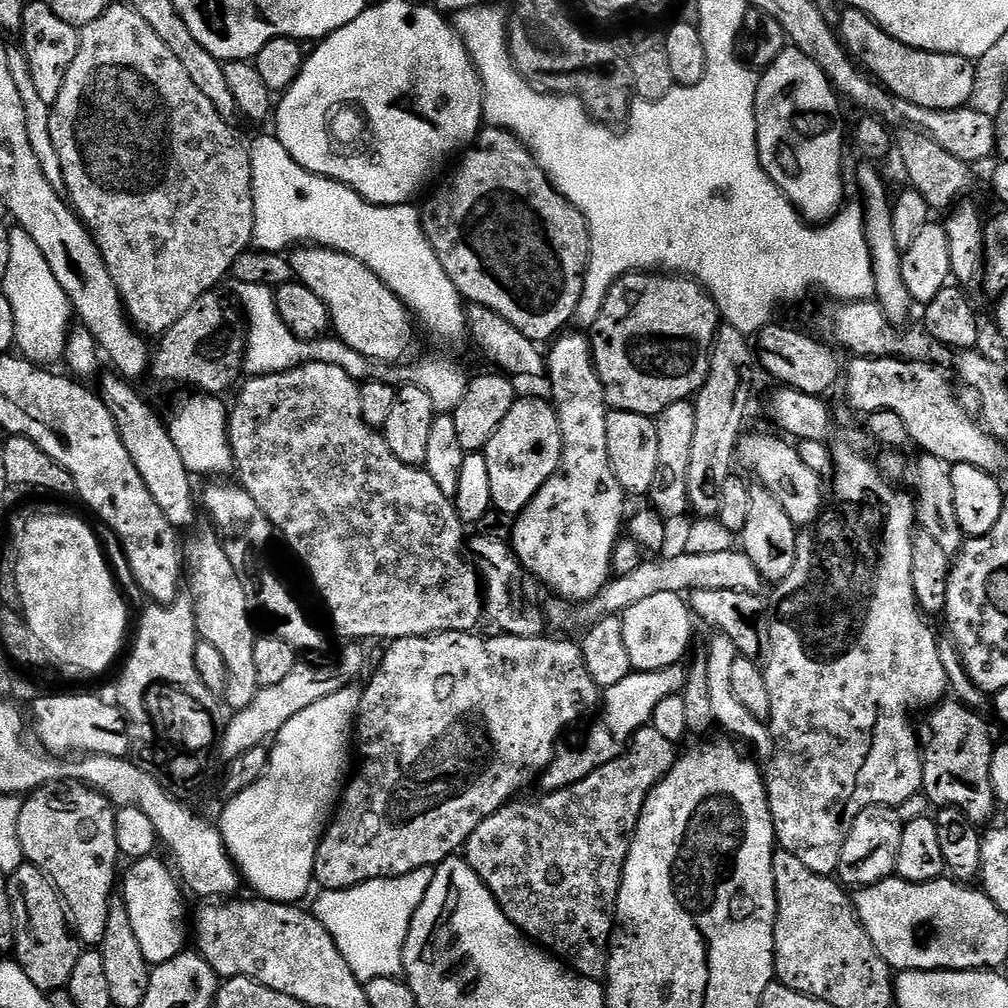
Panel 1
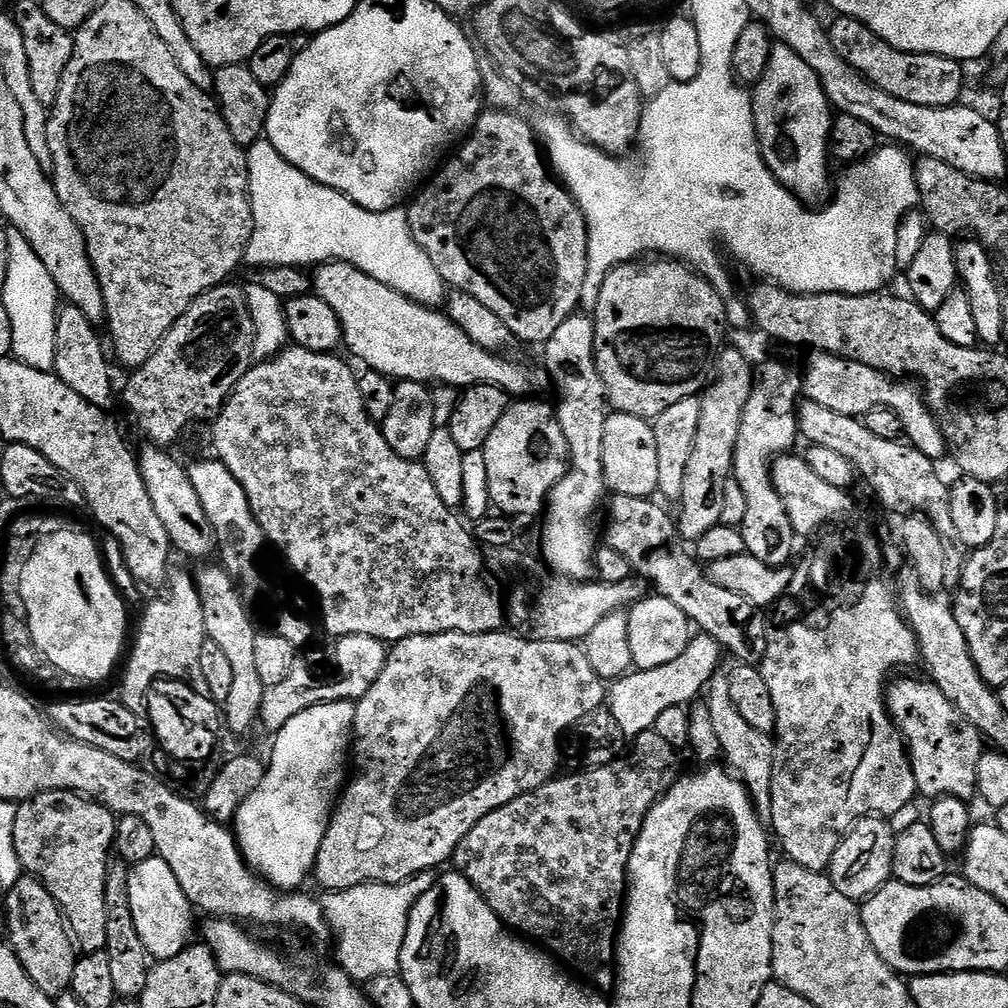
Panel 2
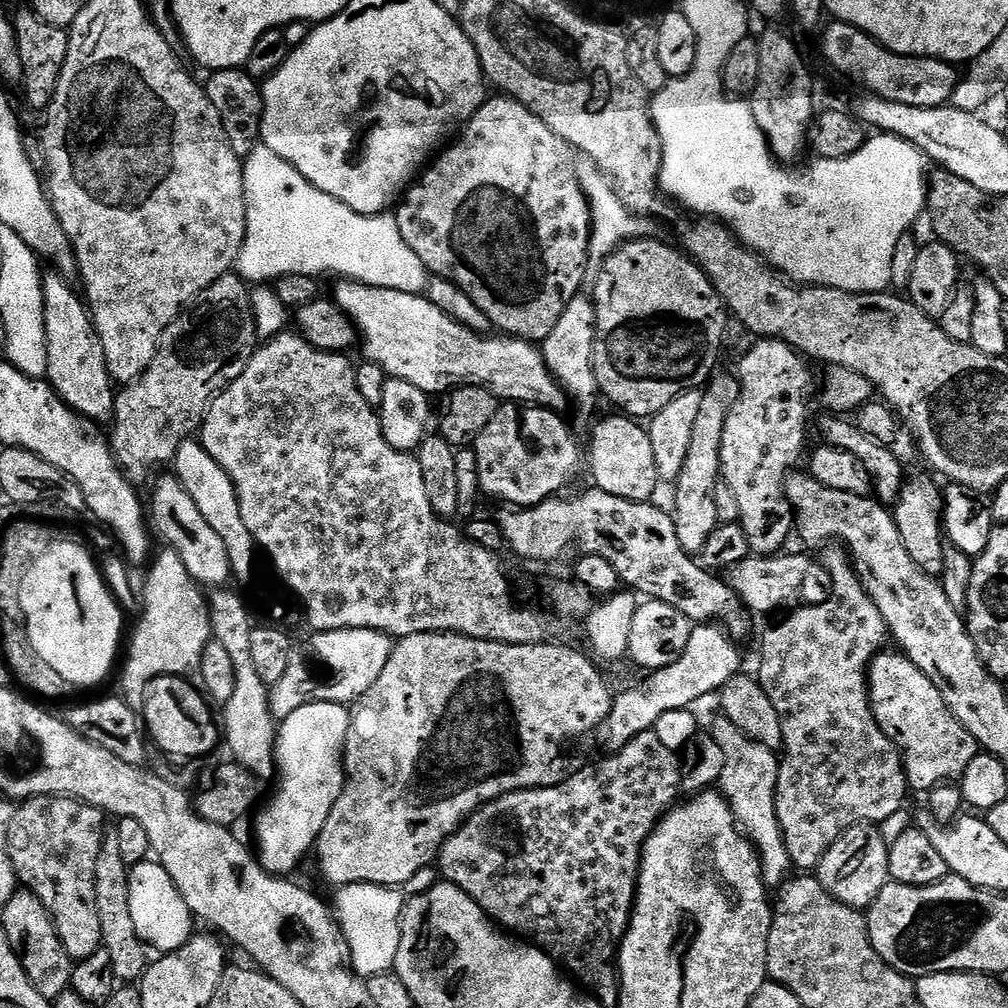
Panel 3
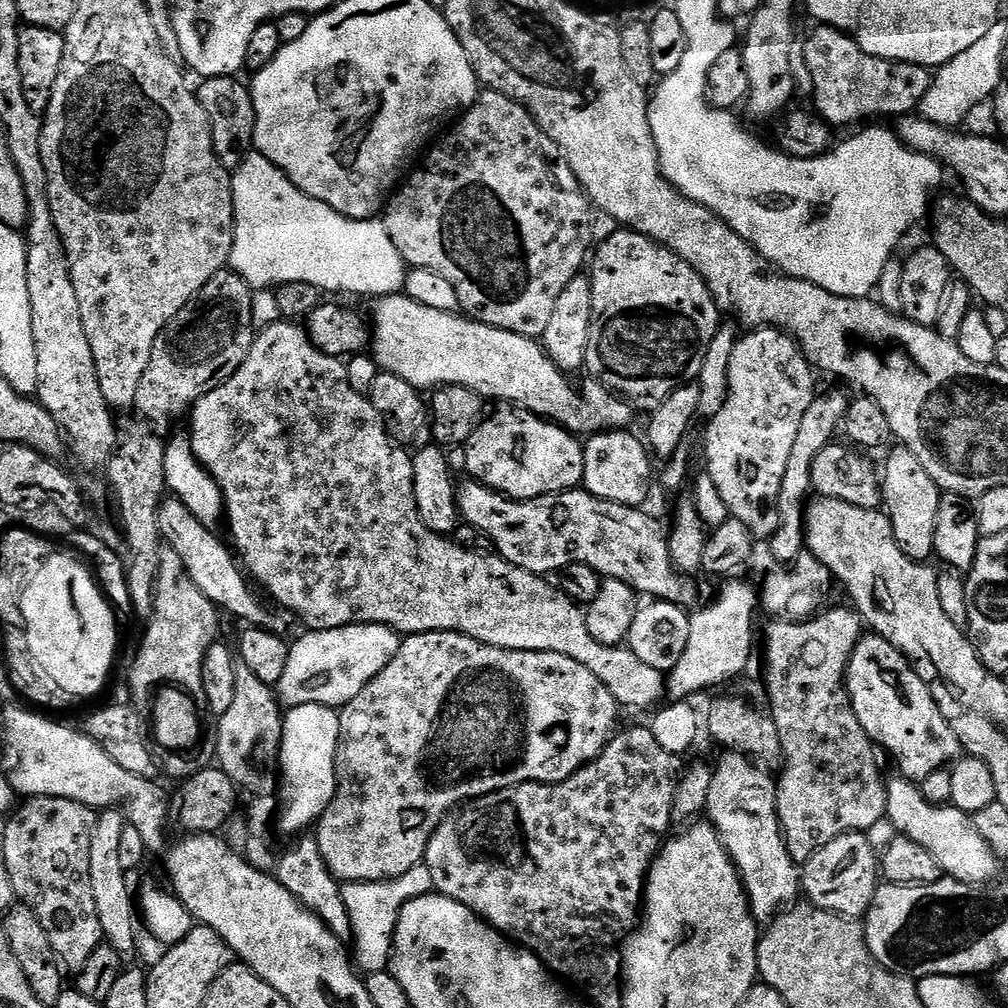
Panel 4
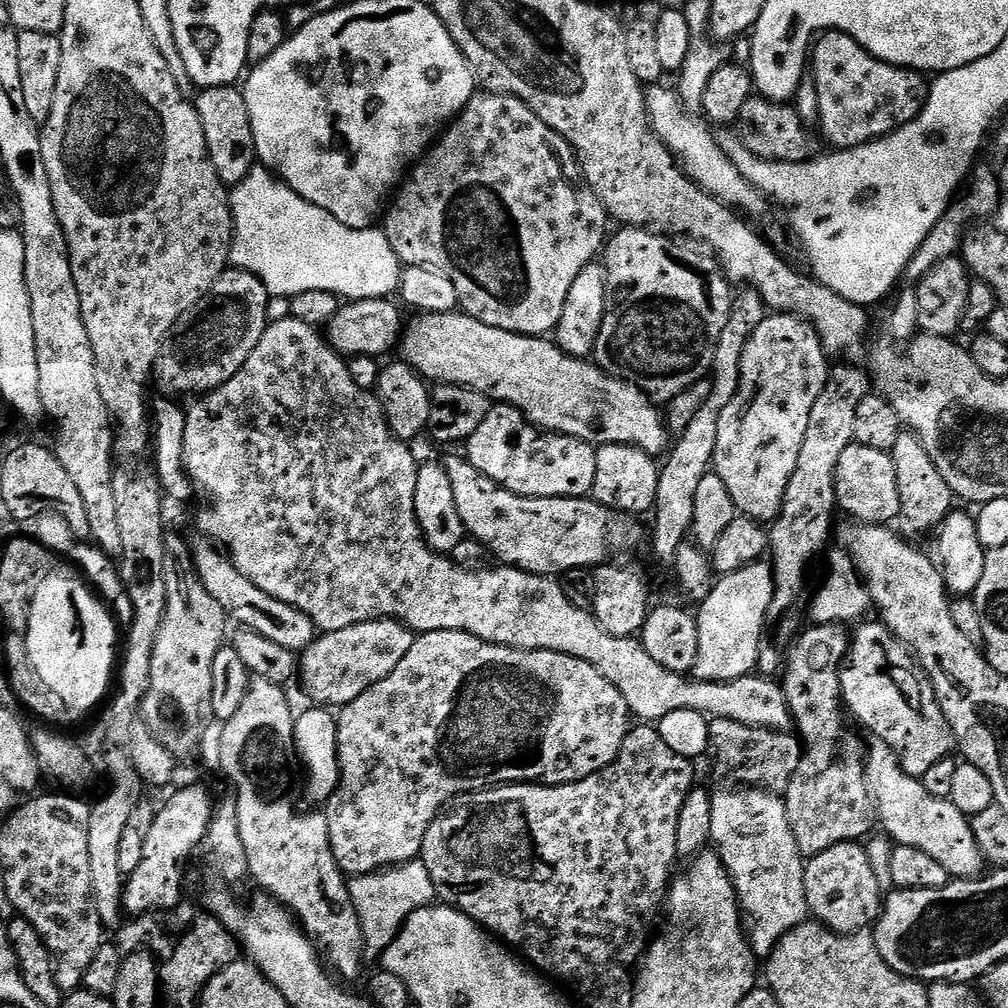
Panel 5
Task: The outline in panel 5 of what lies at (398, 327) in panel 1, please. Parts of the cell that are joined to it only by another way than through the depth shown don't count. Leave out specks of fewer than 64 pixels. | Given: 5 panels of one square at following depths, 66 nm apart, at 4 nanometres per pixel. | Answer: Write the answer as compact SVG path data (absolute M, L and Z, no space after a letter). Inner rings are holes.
M463 310L426 312L415 318L417 320L413 324L411 321L403 329L398 352L404 355L401 356L403 363L411 366L425 380L436 384L458 384L461 388L472 388L488 397L489 401L511 404L527 418L528 423L545 432L573 436L593 446L632 444L653 458L659 457L659 452L663 453L669 447L670 433L665 417L661 409L640 389L626 383L625 380L617 380L615 376L608 375L595 362L566 354L551 339L523 336L494 326L486 326L486 322L478 322L474 317L467 316Z

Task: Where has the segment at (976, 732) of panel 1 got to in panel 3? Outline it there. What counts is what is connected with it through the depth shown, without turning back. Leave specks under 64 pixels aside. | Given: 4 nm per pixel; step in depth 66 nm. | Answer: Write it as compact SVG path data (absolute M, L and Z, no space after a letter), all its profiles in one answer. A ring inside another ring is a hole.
M881 651L868 666L868 700L872 703L872 716L880 729L892 739L894 746L900 749L909 789L913 793L928 794L942 782L959 781L970 762L978 755L978 745L970 730L966 730L966 726L954 718L938 686L934 686L934 682L930 682L930 678L926 678L926 674L922 674L922 670L918 670L918 666L914 666L907 656L888 651Z

